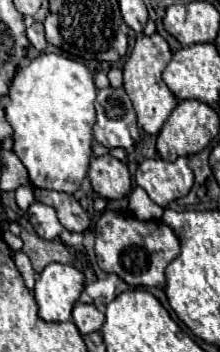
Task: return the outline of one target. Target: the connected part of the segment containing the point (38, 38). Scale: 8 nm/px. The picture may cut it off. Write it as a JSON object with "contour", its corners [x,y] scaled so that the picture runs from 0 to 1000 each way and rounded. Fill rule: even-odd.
{"contour":[[[159,60],[141,77],[123,77],[123,105],[132,105],[132,122],[141,122],[168,145],[195,145],[195,139],[214,134],[195,65],[168,65],[168,60]]]}

